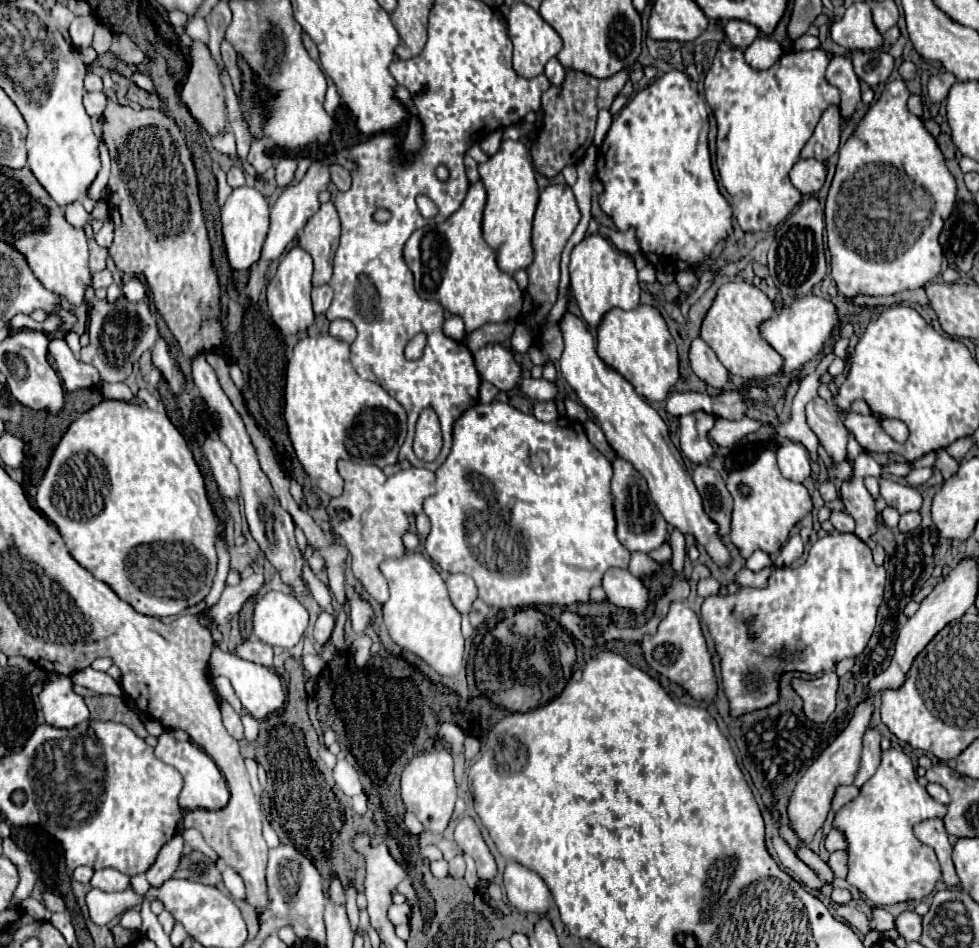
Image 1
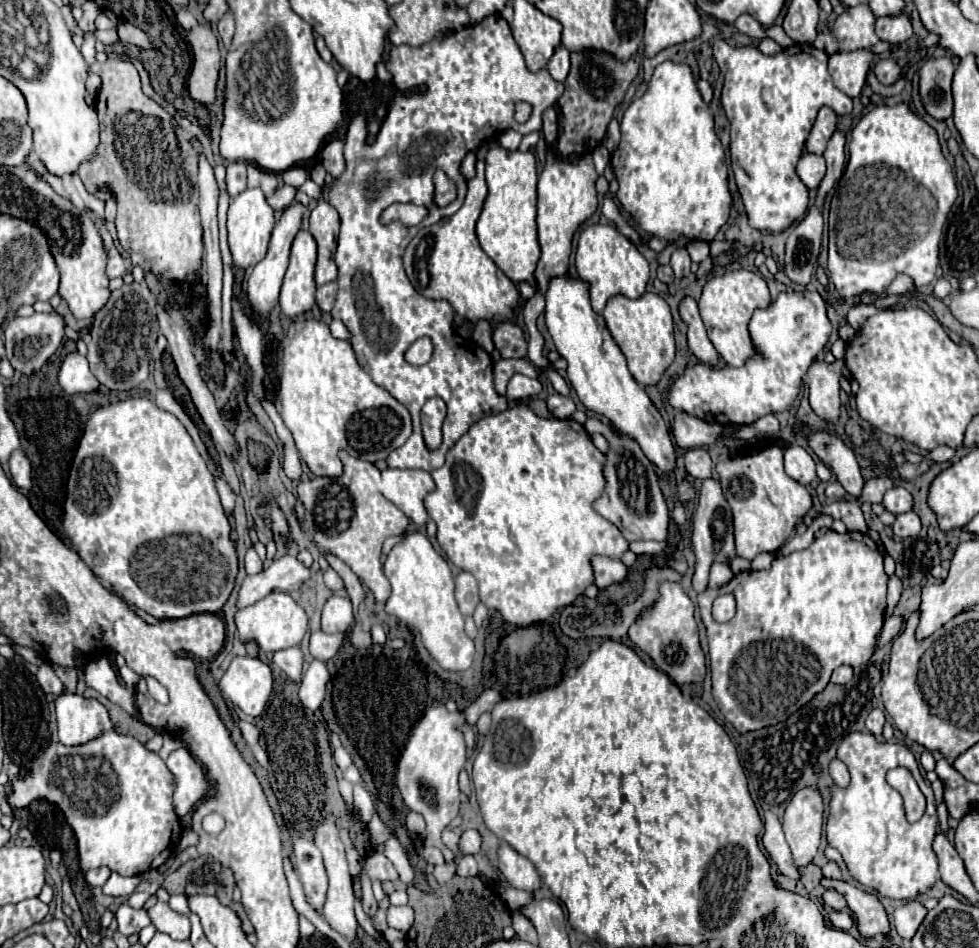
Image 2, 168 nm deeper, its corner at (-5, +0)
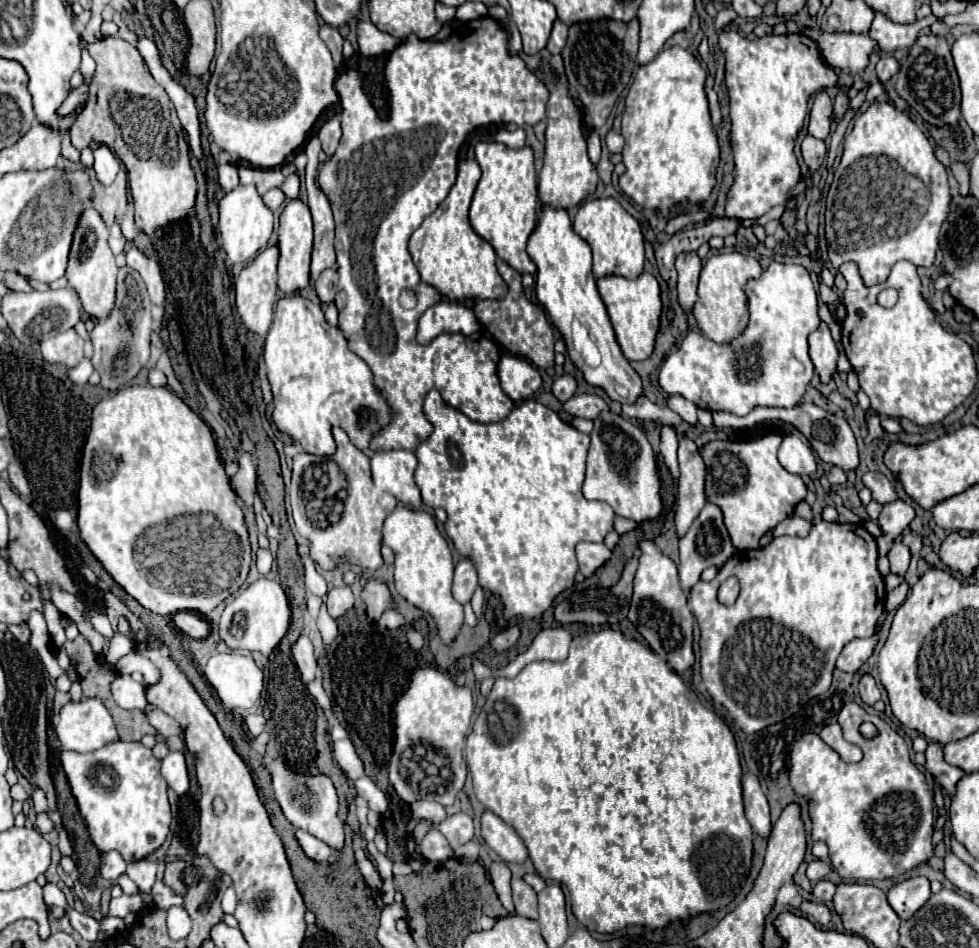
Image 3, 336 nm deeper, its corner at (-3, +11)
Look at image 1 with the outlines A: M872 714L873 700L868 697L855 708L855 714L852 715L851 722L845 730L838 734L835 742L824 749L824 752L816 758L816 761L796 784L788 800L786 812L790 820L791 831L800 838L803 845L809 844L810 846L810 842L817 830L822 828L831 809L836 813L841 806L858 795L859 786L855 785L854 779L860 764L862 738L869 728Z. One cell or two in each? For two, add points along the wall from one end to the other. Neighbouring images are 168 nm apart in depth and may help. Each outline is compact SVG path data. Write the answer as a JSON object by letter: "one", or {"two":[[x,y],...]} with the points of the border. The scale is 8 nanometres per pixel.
{"A":{"two":[[853,783],[839,784],[835,788],[830,802],[831,808]]}}

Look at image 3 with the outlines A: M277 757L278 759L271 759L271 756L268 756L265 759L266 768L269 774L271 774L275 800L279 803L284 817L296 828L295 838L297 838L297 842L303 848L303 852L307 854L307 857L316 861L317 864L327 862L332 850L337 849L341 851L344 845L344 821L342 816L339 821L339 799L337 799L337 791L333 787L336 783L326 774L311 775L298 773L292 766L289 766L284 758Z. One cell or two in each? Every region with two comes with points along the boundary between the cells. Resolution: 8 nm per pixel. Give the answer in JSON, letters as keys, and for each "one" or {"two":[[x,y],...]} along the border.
{"A":{"two":[[296,828],[298,827],[306,832],[310,832],[332,849]]}}

